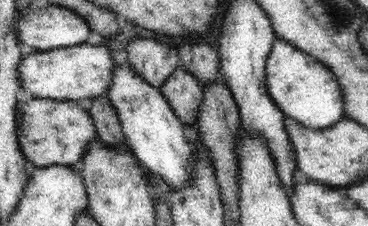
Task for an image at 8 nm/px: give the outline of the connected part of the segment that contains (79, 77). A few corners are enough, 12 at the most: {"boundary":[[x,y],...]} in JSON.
{"boundary":[[105,45],[21,57],[33,98],[107,96],[114,58]]}

